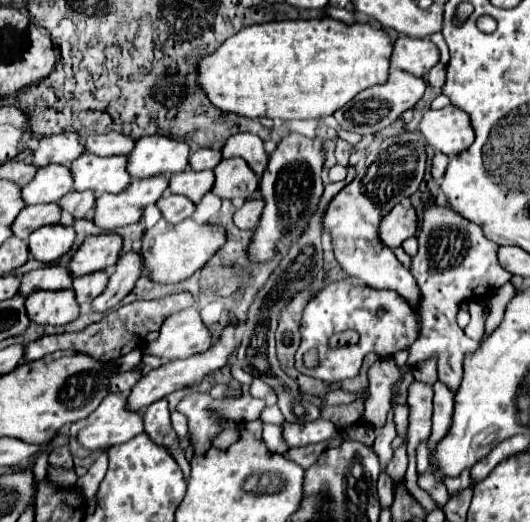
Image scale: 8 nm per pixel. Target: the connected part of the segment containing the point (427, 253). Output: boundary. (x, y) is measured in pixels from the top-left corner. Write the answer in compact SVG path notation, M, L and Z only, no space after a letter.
M423 193L421 197L423 203L423 219L421 219L421 229L419 229L419 251L417 255L411 259L411 273L417 279L417 285L421 289L421 333L419 339L409 347L409 361L407 365L413 367L417 365L417 361L425 361L431 355L439 357L437 369L439 369L439 381L445 383L453 393L457 393L461 381L463 381L463 359L467 353L473 353L479 343L465 337L465 333L459 329L459 325L455 323L455 315L459 311L459 303L465 299L477 299L483 297L491 291L495 291L497 287L505 285L511 279L511 273L507 269L503 269L497 261L497 245L493 241L489 241L483 233L483 229L471 221L467 221L465 217L461 217L459 213L455 213L449 205L441 205L437 203L431 193Z

